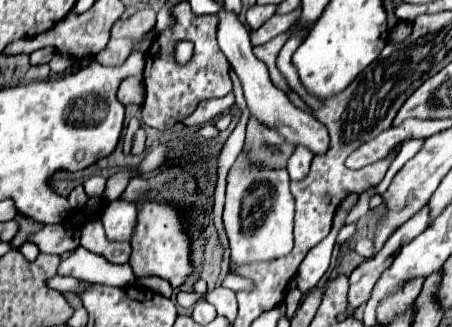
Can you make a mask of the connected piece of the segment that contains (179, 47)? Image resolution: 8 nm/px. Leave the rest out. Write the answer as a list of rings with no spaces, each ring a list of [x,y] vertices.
[[[179,40],[179,42],[175,44],[175,60],[183,66],[183,64],[187,64],[191,58],[193,58],[193,46],[191,46],[191,42]]]

